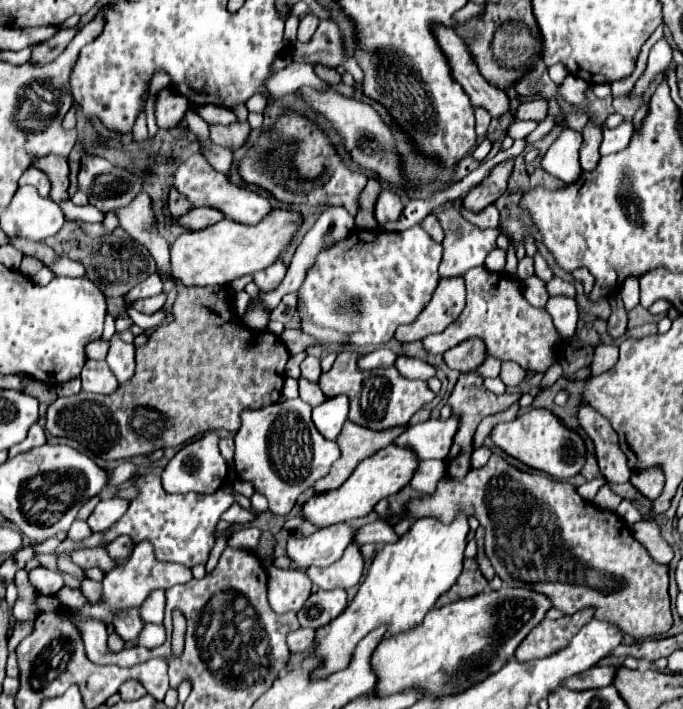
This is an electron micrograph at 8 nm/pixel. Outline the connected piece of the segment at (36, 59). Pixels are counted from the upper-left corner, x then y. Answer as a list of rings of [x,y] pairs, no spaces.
[[[69,27],[69,29],[63,29],[59,31],[53,39],[49,39],[47,43],[41,43],[41,45],[33,45],[31,48],[31,61],[33,63],[39,63],[41,65],[45,63],[51,63],[53,59],[57,59],[63,49],[67,47],[67,43],[77,35],[79,27]]]

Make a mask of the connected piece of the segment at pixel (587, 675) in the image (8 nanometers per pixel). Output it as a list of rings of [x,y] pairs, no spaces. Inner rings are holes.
[[[591,667],[587,671],[583,671],[581,675],[573,675],[569,679],[565,679],[565,683],[561,683],[561,687],[571,689],[571,691],[587,691],[587,689],[601,689],[611,685],[615,675],[615,667]]]

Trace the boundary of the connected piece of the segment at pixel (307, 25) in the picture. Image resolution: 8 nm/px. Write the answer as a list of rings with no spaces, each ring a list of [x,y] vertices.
[[[313,13],[305,15],[305,17],[301,19],[301,23],[299,23],[299,33],[297,33],[297,39],[299,39],[299,41],[309,41],[309,39],[313,37],[313,33],[315,33],[317,25],[319,25],[319,17],[315,17]]]

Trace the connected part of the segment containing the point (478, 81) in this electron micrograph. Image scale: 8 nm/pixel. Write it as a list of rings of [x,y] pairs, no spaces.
[[[439,27],[435,31],[435,37],[443,49],[443,53],[449,59],[453,79],[465,89],[469,95],[473,107],[483,107],[491,117],[499,117],[509,111],[509,97],[501,87],[491,85],[485,81],[485,77],[479,73],[473,55],[465,41],[453,33],[451,29]]]

